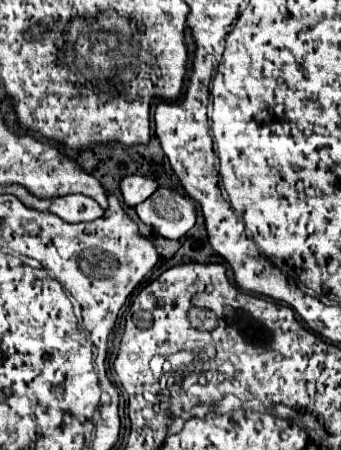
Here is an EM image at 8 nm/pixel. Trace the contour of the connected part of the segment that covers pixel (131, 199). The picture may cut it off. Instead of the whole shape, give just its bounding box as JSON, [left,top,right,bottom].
[120,175,158,207]

